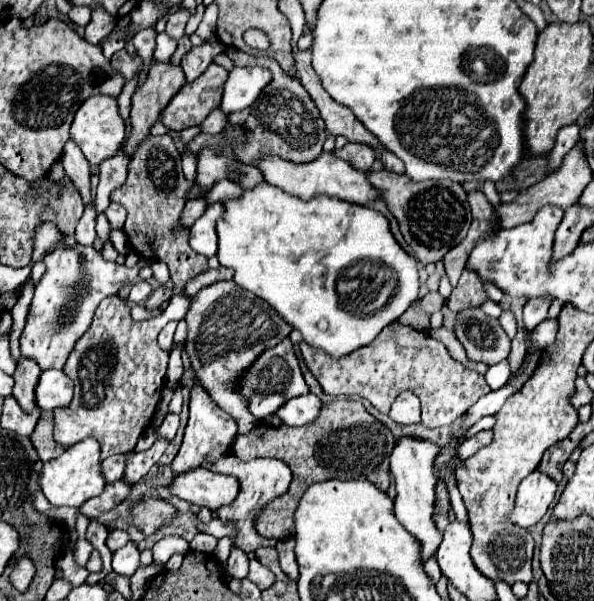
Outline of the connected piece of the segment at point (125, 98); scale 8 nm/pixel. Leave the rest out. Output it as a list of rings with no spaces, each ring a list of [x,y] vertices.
[[[141,64],[141,66],[139,67],[133,80],[129,81],[124,85],[121,94],[117,97],[119,113],[124,120],[129,118],[129,111],[131,107],[131,97],[135,91],[137,81],[138,81],[138,76],[141,73],[142,69],[143,69],[143,64]]]

